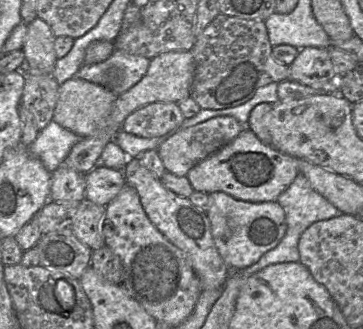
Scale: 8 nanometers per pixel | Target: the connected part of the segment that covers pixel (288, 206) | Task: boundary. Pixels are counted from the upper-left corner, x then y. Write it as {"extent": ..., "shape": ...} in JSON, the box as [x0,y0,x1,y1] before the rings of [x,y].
{"extent":[230,174,342,275],"shape":[[[298,174],[290,186],[278,196],[276,201],[283,208],[286,217],[287,230],[283,238],[275,248],[262,255],[255,264],[242,270],[230,269],[230,275],[231,273],[252,275],[273,264],[299,262],[298,242],[302,233],[315,222],[342,214],[334,205],[312,188],[309,180],[303,174]]]}

